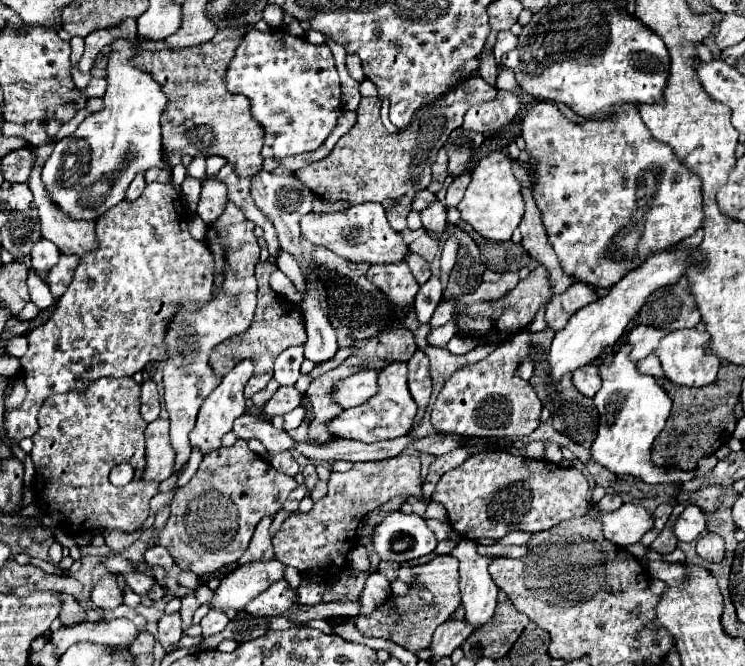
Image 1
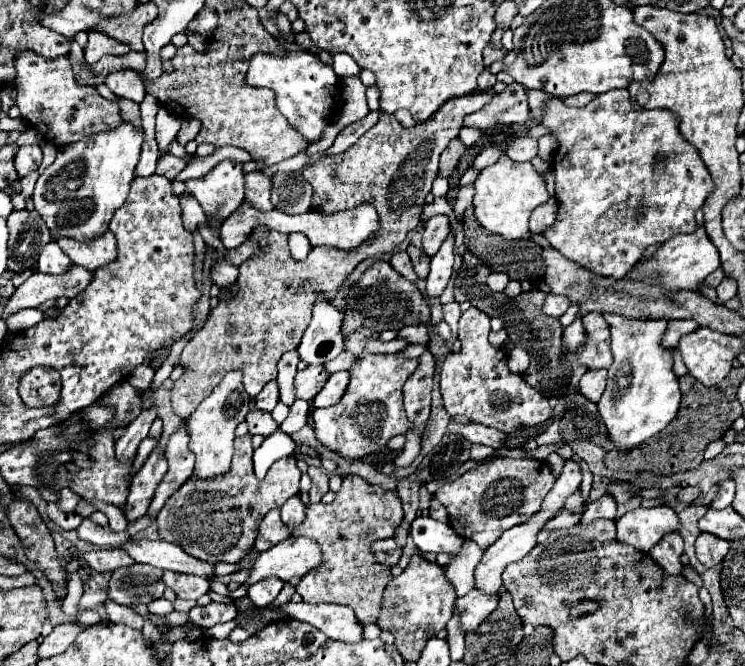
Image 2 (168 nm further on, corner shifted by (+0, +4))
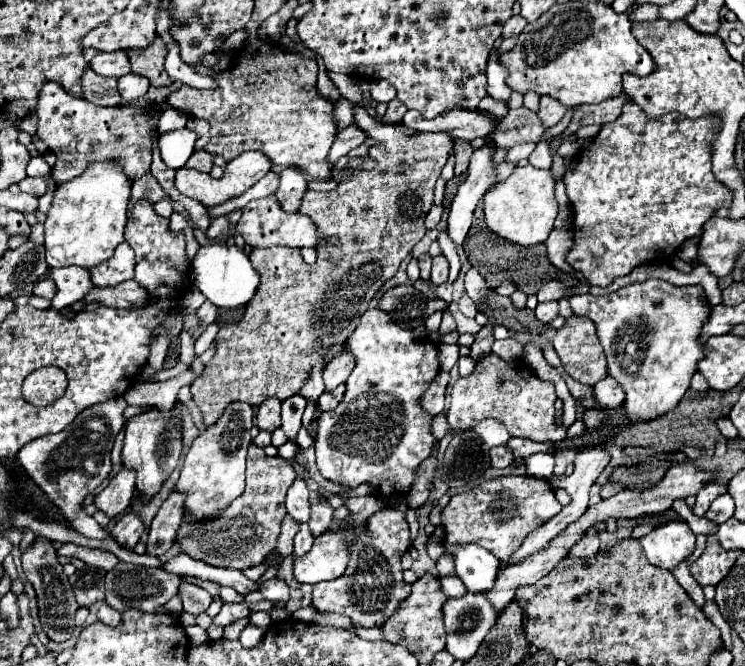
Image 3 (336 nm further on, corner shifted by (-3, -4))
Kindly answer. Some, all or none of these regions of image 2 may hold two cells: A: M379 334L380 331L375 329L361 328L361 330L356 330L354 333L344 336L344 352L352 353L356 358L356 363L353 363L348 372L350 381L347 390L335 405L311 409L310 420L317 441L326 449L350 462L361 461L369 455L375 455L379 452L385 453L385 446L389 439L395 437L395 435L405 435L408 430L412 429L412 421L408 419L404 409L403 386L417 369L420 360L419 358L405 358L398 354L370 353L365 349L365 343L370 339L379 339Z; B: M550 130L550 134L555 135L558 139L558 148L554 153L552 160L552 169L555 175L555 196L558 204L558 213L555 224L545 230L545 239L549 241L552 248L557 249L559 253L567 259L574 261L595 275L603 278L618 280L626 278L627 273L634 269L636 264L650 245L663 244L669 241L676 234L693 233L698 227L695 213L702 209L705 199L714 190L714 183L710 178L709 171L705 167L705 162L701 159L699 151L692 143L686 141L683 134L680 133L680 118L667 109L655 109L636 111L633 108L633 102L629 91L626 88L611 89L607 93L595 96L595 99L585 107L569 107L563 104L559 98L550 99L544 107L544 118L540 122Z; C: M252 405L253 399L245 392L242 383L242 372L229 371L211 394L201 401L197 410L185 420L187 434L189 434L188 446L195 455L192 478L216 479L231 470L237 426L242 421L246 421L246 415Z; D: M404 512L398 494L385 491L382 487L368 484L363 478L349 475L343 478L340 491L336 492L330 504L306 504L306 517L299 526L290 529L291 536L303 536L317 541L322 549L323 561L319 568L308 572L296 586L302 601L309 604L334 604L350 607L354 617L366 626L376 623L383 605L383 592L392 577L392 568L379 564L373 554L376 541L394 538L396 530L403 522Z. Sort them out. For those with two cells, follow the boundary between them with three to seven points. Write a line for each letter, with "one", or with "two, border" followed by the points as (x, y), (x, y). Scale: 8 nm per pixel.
A: one
B: one
C: one
D: one

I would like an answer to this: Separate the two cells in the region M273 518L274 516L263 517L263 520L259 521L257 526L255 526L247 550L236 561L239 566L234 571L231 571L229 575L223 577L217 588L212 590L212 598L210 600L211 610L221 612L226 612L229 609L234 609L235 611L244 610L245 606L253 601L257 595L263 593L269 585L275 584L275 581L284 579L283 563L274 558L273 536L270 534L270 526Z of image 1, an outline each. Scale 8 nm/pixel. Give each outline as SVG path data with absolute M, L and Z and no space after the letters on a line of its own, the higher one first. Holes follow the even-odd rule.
M274 516L263 517L262 521L259 521L251 542L245 550L245 553L236 561L238 565L248 565L254 561L269 561L274 558L274 548L272 545L273 536L270 534L271 522L273 522Z
M276 558L238 566L212 590L210 609L221 612L229 609L244 610L269 585L284 579L283 572L283 563Z

